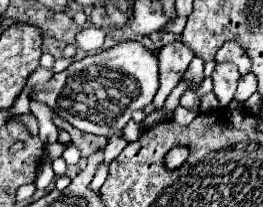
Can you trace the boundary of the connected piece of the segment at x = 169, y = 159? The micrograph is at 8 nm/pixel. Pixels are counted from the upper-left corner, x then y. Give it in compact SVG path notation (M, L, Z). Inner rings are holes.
M176 146L176 148L172 148L172 150L166 154L164 162L166 162L166 168L174 170L174 168L180 168L180 166L184 164L186 158L188 158L188 148L184 148L184 146Z

